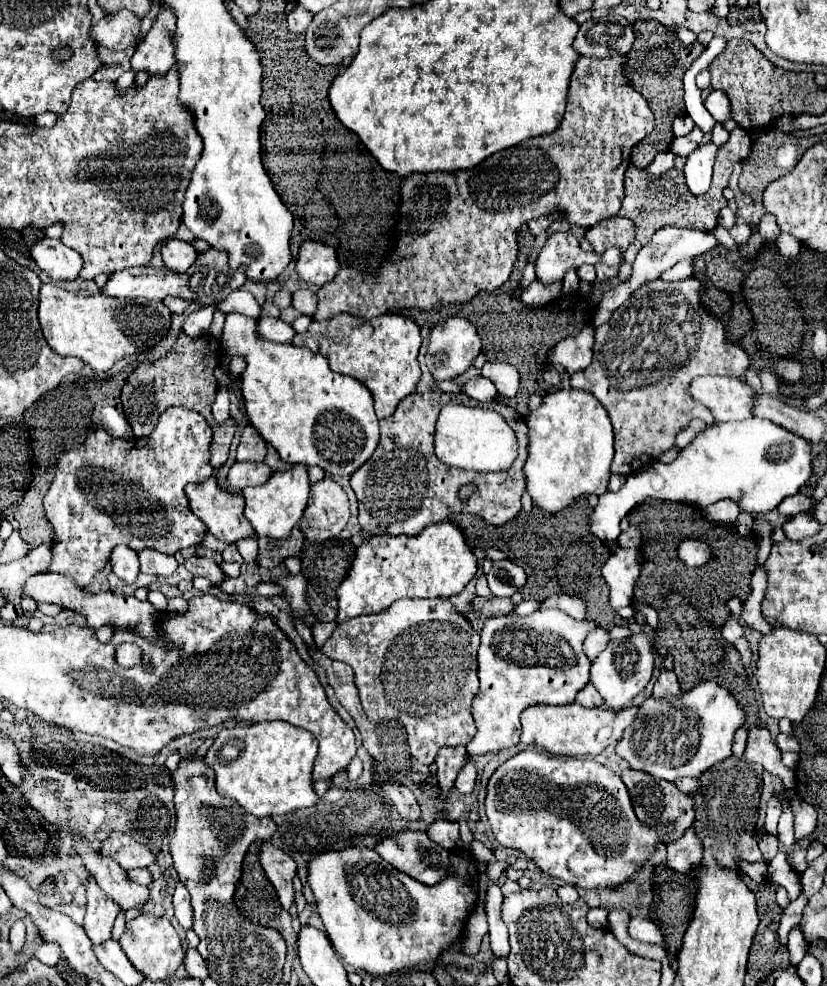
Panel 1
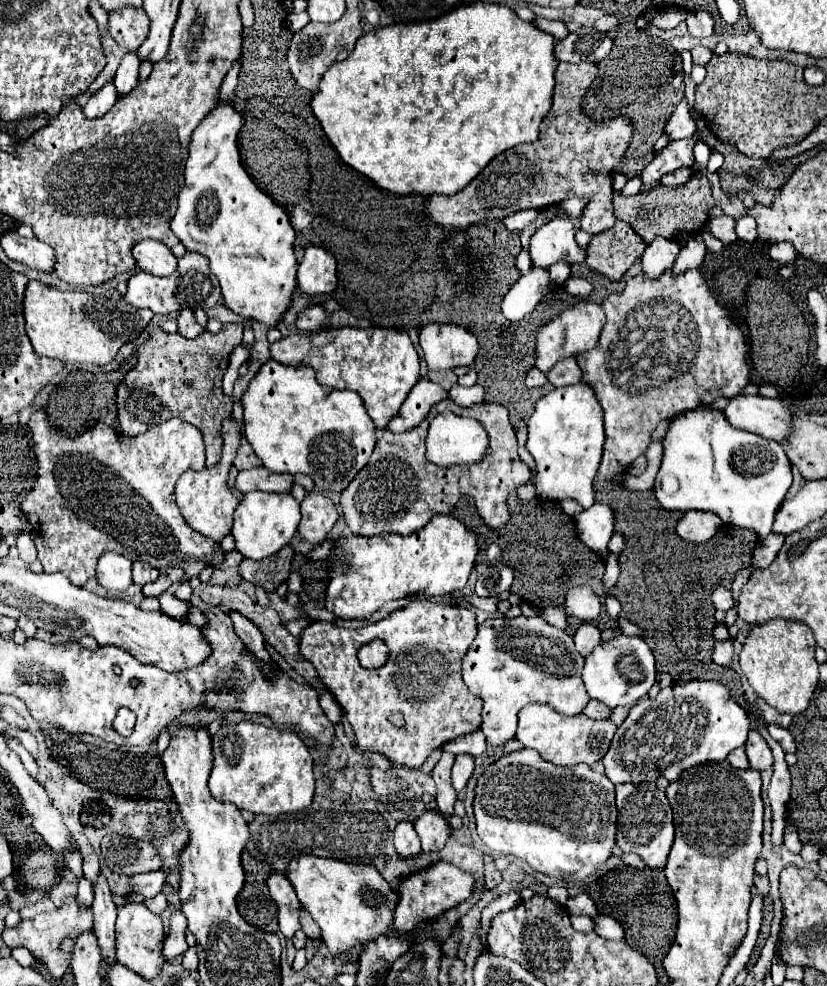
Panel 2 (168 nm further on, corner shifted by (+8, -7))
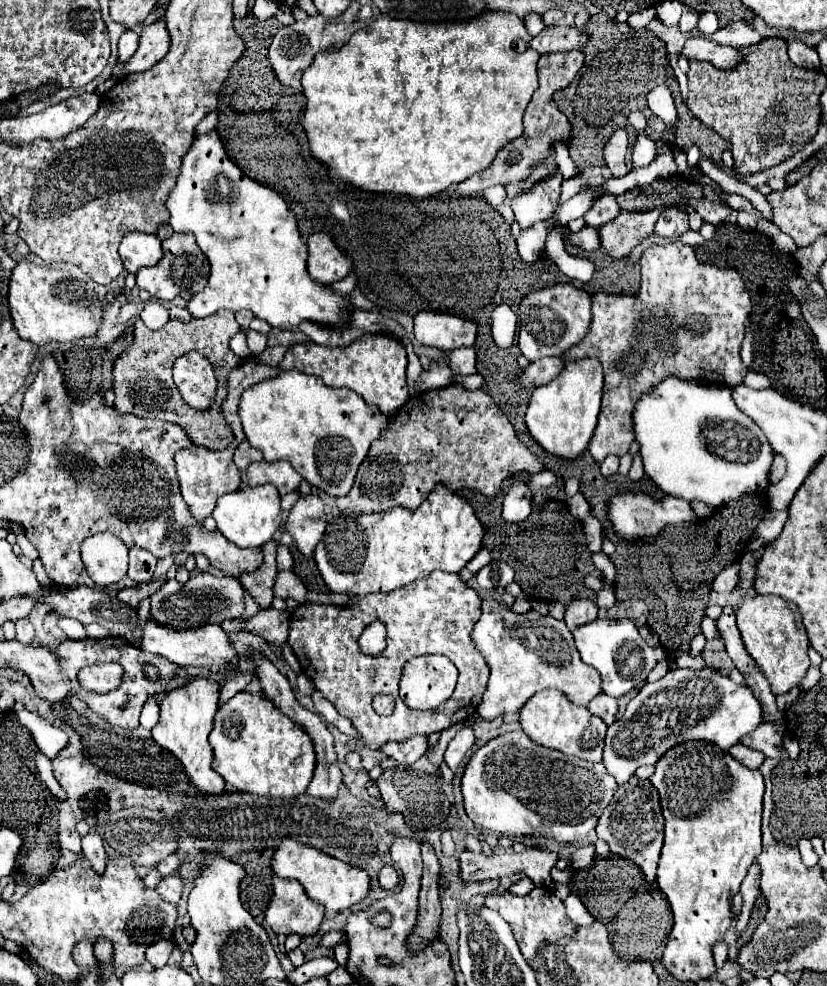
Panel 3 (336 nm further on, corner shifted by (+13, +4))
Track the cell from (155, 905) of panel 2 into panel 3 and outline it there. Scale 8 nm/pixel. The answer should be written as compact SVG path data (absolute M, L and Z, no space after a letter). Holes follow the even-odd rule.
M167 876L167 878L163 878L159 884L157 884L157 888L155 888L155 892L165 900L165 902L171 902L171 904L177 904L177 900L179 900L179 896L181 896L181 888L183 888L183 882L181 882L181 878L179 876Z

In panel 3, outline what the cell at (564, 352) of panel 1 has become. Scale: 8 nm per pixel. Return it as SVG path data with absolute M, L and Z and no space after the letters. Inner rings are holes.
M551 356L551 358L541 358L541 360L535 360L527 366L527 370L523 372L521 380L519 380L519 388L535 388L535 386L541 386L541 384L547 384L551 380L555 380L561 370L565 366L565 360L559 358L559 356Z

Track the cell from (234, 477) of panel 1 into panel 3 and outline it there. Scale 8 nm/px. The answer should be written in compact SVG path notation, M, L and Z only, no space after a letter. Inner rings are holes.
M285 460L279 462L251 462L251 466L247 468L247 484L249 486L257 486L257 484L275 484L279 494L291 492L299 486L301 482L301 474Z

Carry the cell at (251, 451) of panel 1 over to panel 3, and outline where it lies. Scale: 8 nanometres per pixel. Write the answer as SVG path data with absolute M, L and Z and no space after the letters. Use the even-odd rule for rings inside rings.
M243 440L239 446L237 446L237 450L235 450L235 464L237 464L237 468L241 470L241 472L245 472L247 470L247 466L249 466L249 462L255 462L255 460L263 460L263 454L259 454L259 450L255 450L247 440Z

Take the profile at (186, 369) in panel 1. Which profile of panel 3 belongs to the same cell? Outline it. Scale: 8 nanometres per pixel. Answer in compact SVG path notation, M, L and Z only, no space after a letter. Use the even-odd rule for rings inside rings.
M219 310L207 318L199 318L189 324L183 324L181 320L169 320L161 330L149 330L145 322L137 318L135 320L135 340L131 348L125 350L117 358L115 368L113 368L113 390L115 390L117 412L135 414L141 418L157 418L165 422L175 422L191 436L193 444L199 444L211 450L225 450L233 440L233 432L221 416L221 402L227 396L229 374L237 366L241 366L241 358L229 348L231 336L235 336L239 330L241 328L231 310ZM191 350L203 354L215 370L217 394L215 394L213 406L209 406L207 410L195 410L187 402L183 402L173 382L173 376L171 376L173 362Z

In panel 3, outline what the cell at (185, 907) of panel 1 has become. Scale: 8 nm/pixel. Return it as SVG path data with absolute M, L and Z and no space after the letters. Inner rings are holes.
M161 938L159 942L151 944L145 954L147 954L147 960L149 960L155 968L161 968L161 966L167 964L167 958L169 958L169 954L171 954L173 948L175 948L173 938Z

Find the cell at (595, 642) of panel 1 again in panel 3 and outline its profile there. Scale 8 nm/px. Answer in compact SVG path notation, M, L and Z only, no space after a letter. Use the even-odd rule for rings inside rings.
M573 600L565 610L565 624L569 630L577 630L579 626L593 622L597 618L597 604L591 600Z

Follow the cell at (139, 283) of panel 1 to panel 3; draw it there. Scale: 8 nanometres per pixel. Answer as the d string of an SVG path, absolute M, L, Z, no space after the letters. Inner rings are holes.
M173 234L171 238L163 240L163 252L165 256L155 266L145 266L137 272L137 288L147 290L153 298L161 302L171 302L175 296L179 296L183 290L187 290L191 296L197 294L207 286L209 278L209 262L205 254L199 250L195 238L191 234Z

